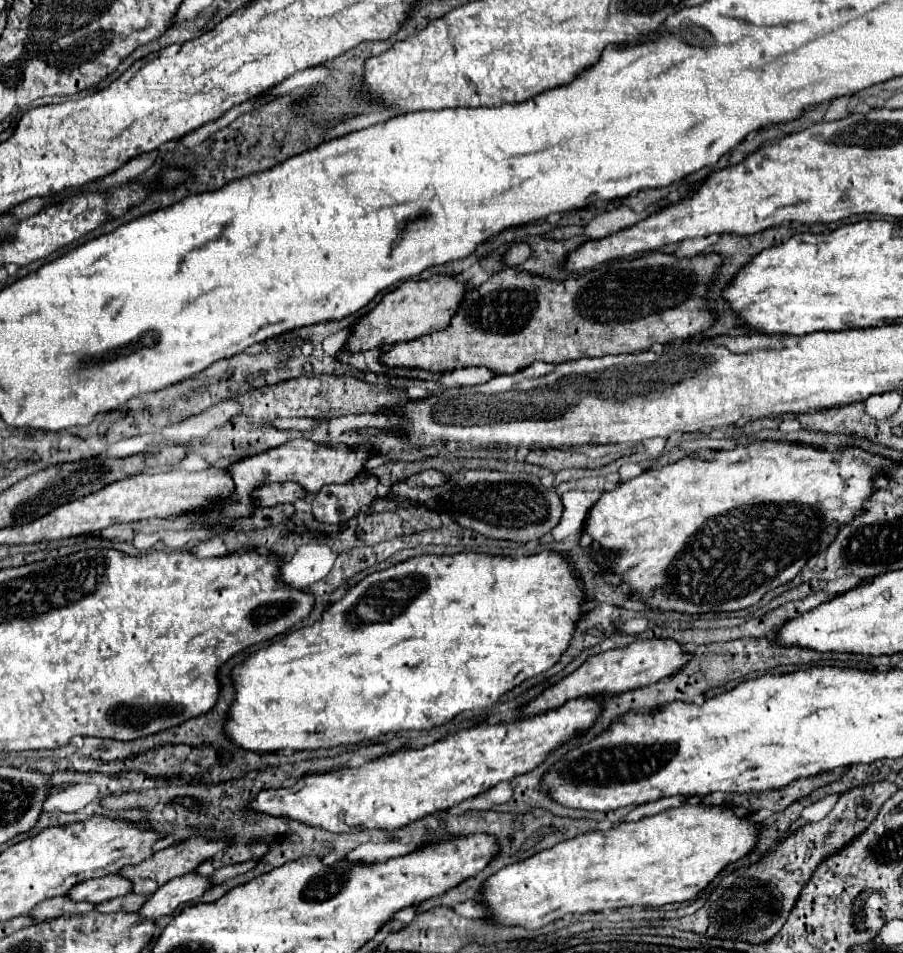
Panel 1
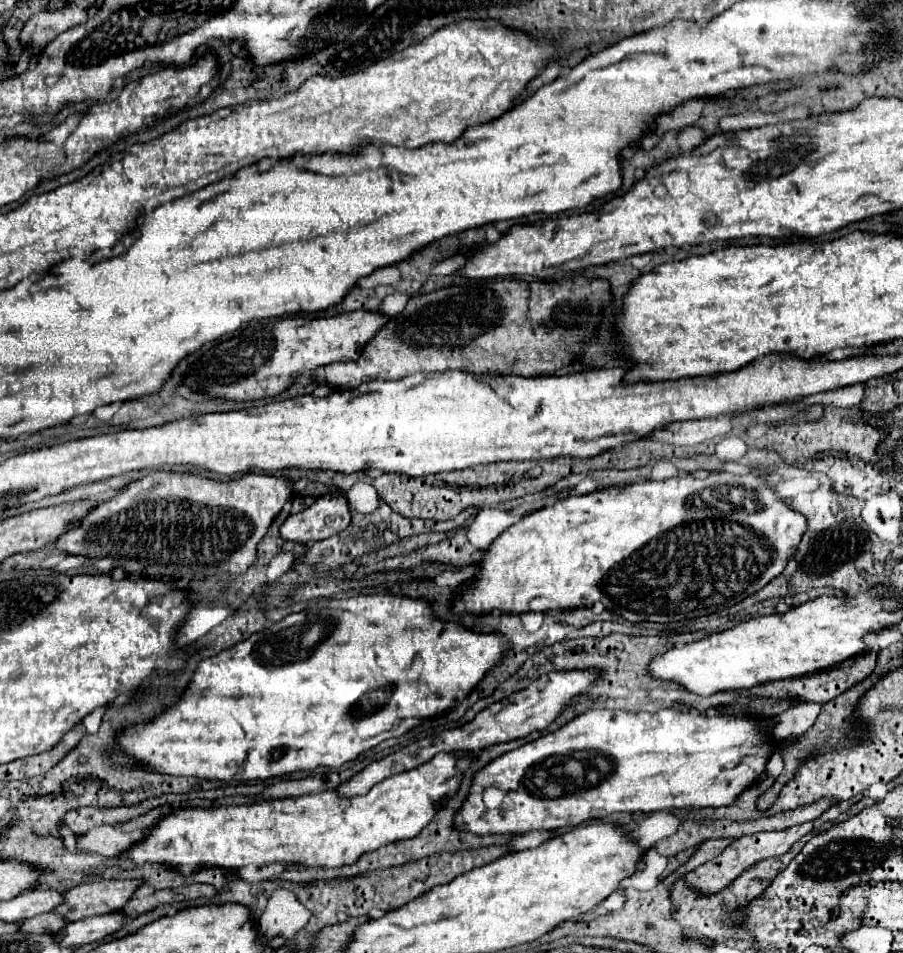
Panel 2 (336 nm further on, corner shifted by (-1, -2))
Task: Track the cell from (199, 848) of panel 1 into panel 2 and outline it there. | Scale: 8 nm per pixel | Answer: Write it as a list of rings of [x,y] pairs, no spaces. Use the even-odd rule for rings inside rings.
[[[96,881],[90,885],[78,885],[64,893],[64,905],[54,909],[66,921],[80,921],[94,915],[114,913],[132,899],[140,881]]]

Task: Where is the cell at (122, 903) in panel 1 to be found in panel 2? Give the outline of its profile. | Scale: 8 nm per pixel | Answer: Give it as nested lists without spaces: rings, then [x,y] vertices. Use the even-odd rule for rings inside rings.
[[[42,913],[28,921],[22,921],[18,931],[20,933],[52,933],[52,935],[56,935],[66,923],[68,921],[64,921],[62,915],[58,915],[58,913]]]

